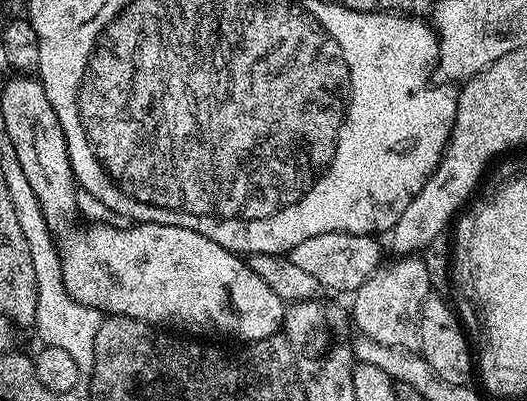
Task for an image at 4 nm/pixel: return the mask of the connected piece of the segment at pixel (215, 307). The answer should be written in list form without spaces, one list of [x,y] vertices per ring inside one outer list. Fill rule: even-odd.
[[[132,223],[127,226],[129,229],[115,229],[112,225],[88,225],[84,230],[80,229],[72,229],[68,234],[65,235],[64,241],[59,242],[58,248],[60,250],[60,266],[63,269],[63,280],[64,286],[66,287],[68,294],[75,299],[78,303],[82,303],[86,307],[94,307],[95,309],[100,310],[101,314],[104,315],[115,315],[117,317],[133,317],[134,319],[138,319],[139,321],[146,321],[149,325],[155,325],[157,327],[175,327],[180,331],[188,331],[184,329],[193,329],[193,334],[196,335],[204,335],[200,333],[221,333],[224,337],[233,337],[233,342],[236,343],[247,343],[250,341],[261,341],[262,339],[266,339],[270,335],[274,335],[275,333],[281,332],[282,326],[284,324],[284,315],[286,312],[285,302],[282,302],[278,299],[278,295],[274,295],[274,291],[270,291],[270,287],[266,287],[266,283],[262,283],[262,279],[258,279],[258,275],[254,275],[254,271],[248,265],[247,260],[243,256],[237,255],[235,253],[231,253],[226,247],[222,247],[218,243],[214,243],[210,239],[206,239],[206,235],[198,235],[198,231],[190,231],[186,227],[174,227],[173,225],[159,225],[158,223]]]

